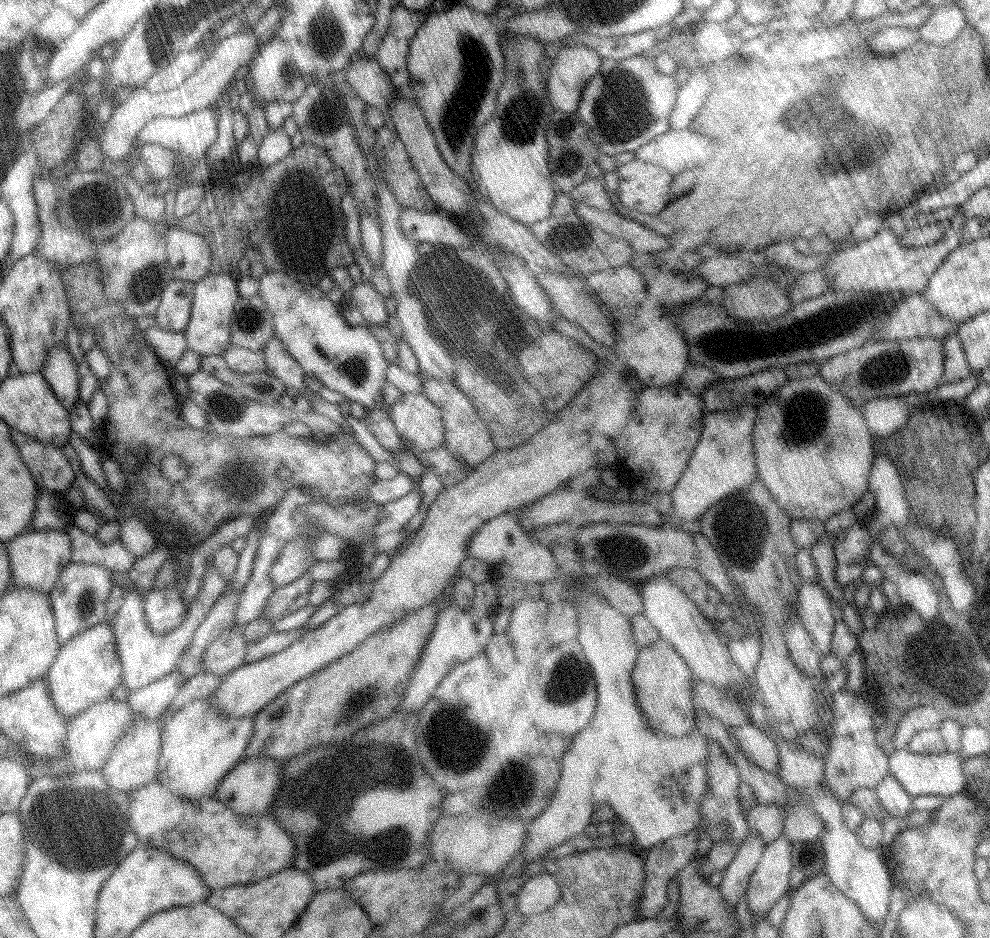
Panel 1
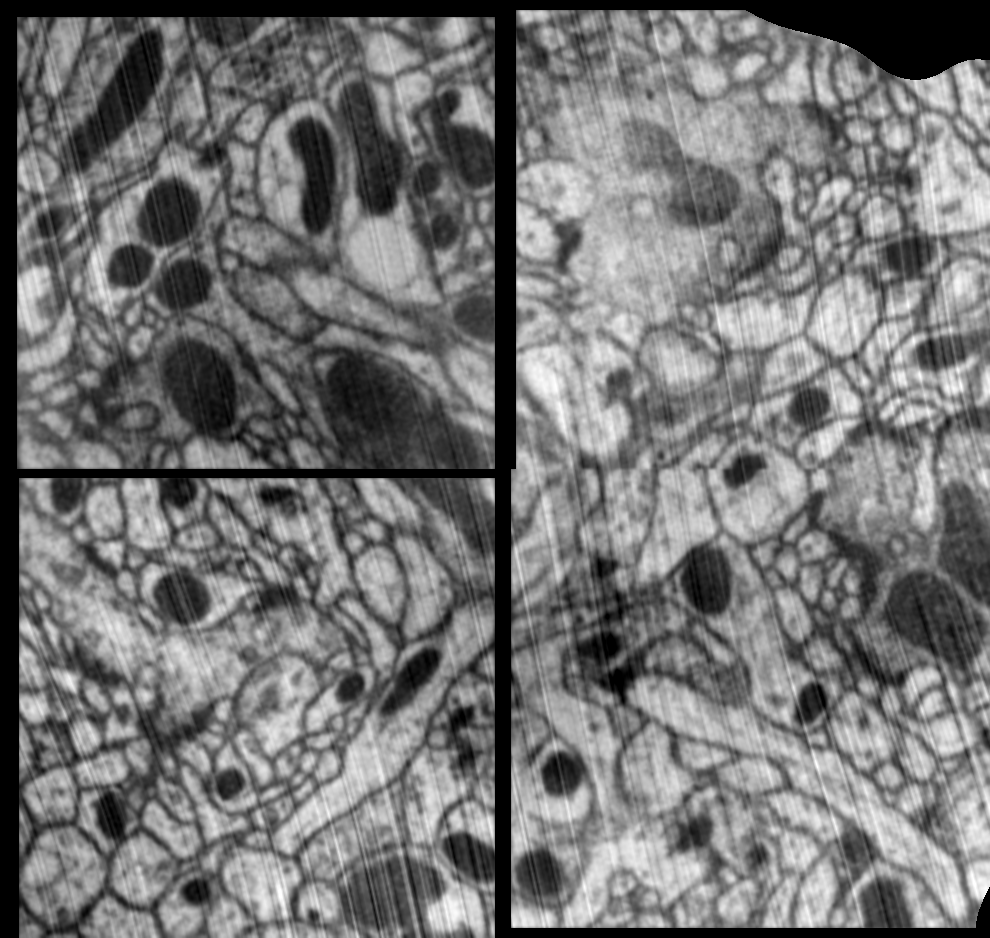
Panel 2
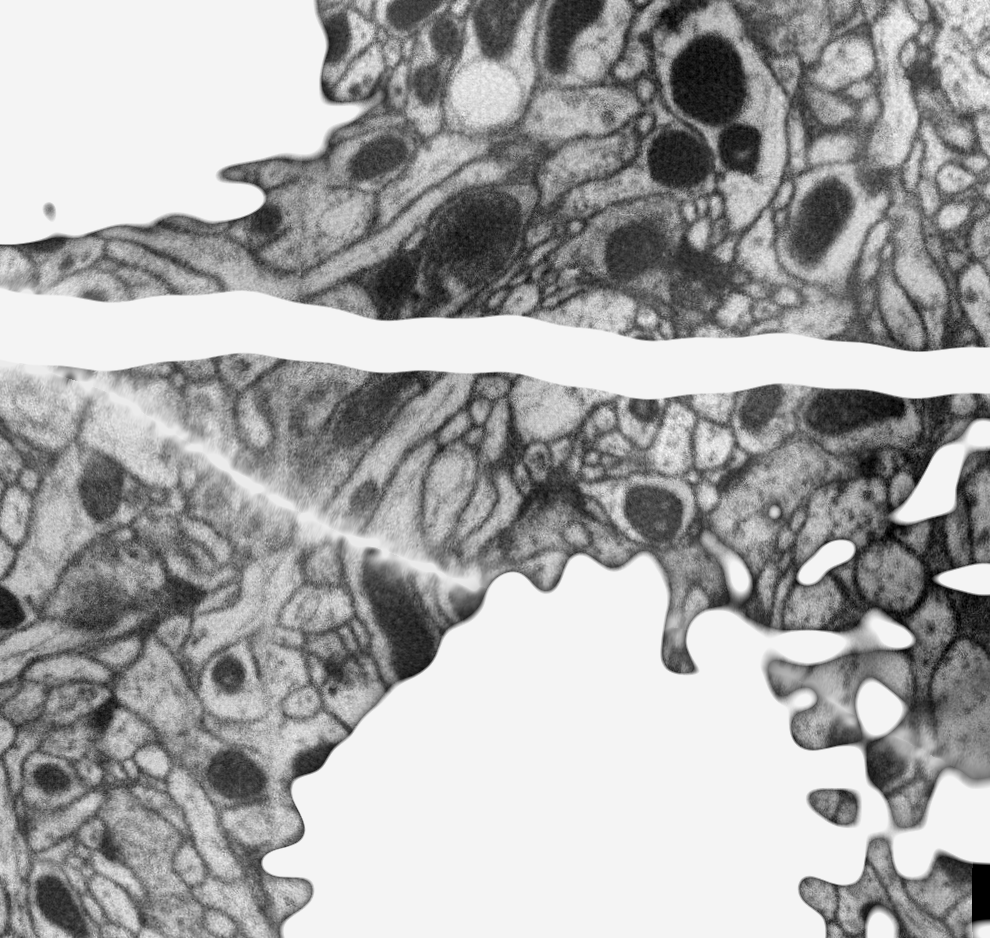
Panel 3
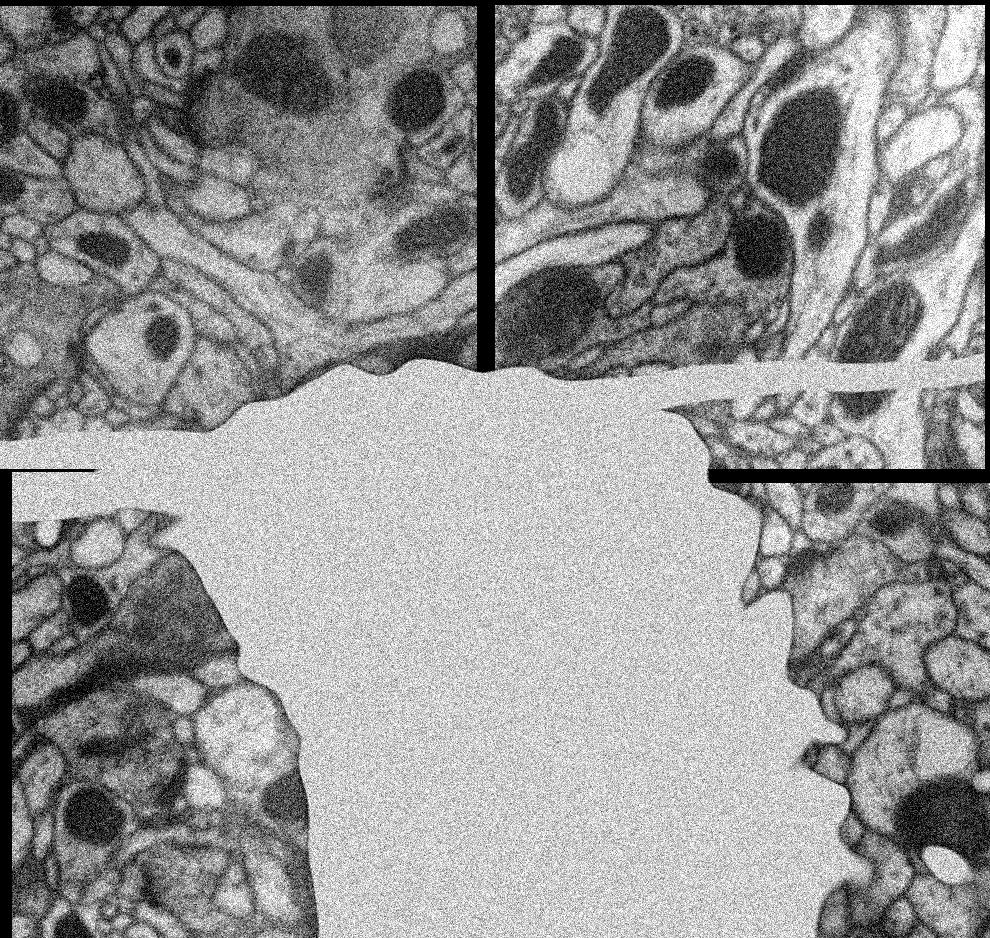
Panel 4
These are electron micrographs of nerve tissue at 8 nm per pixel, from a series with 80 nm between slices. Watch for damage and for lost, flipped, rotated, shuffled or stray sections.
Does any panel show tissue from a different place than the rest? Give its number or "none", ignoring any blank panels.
none

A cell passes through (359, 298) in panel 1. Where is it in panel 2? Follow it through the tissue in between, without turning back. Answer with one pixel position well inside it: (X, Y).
(306, 459)

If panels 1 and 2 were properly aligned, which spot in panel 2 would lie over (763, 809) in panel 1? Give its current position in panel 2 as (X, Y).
(792, 826)

